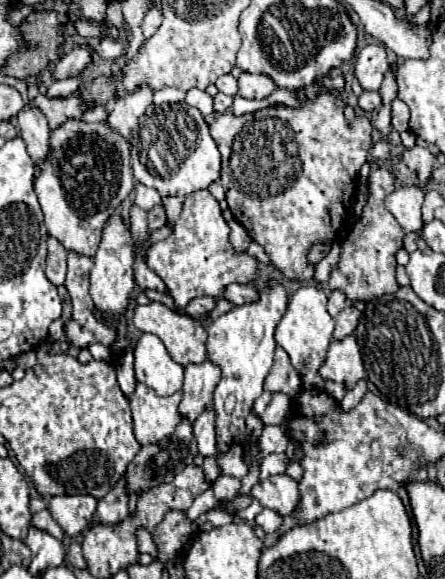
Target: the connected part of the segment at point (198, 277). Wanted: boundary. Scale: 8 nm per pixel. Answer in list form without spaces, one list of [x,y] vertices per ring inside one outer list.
[[[202,189],[186,199],[174,233],[168,239],[148,247],[146,263],[166,283],[166,289],[178,309],[184,309],[188,301],[202,295],[212,295],[218,299],[226,285],[248,283],[254,279],[256,259],[248,253],[236,255],[228,241],[228,233],[230,227],[222,217],[218,201]]]

